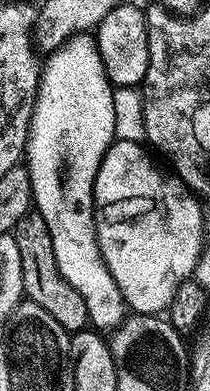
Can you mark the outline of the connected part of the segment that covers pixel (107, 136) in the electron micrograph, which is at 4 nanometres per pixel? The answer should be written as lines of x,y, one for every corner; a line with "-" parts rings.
82,31
67,38
59,49
46,58
45,64
42,66
39,74
39,93
35,96
35,110
31,116
31,132
27,138
27,148
25,150
25,168
29,176
31,176
31,195
33,198
34,208
45,219
45,223
49,227
49,233
53,239
53,253
57,255
57,265
61,271
61,275
74,287
79,295
85,299
87,307
87,320
96,330
109,331
123,321
125,314
128,312
127,302
124,301
121,291
117,287
117,283
113,279
113,275
109,275
109,267
105,267
103,256
99,250
99,241
95,237
95,180
97,179
97,171
101,167
101,163
107,154
107,148
116,140
115,135
115,116
113,115
113,95
115,89
111,81
107,78
105,71
105,63
99,54
98,40
90,32

